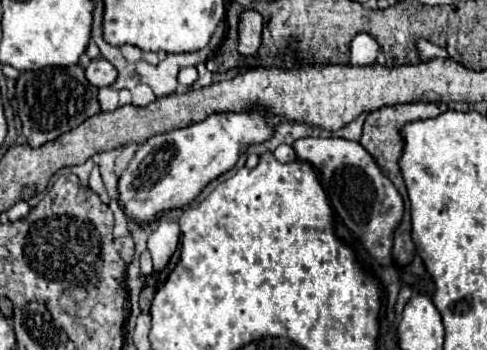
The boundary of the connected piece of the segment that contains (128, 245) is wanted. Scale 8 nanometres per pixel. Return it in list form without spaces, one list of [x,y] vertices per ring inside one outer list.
[[[132,237],[116,239],[116,241],[114,241],[114,247],[118,249],[120,257],[122,257],[126,263],[130,263],[130,261],[132,261],[132,255],[134,255],[134,241],[132,241]]]

